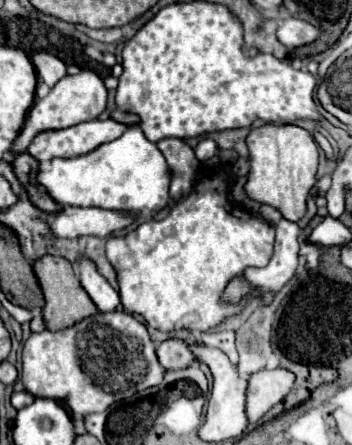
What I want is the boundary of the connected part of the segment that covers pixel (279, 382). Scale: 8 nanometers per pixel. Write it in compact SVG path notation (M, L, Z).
M286 368L260 370L250 376L246 390L246 416L250 422L260 420L274 404L278 404L294 384L292 372Z

